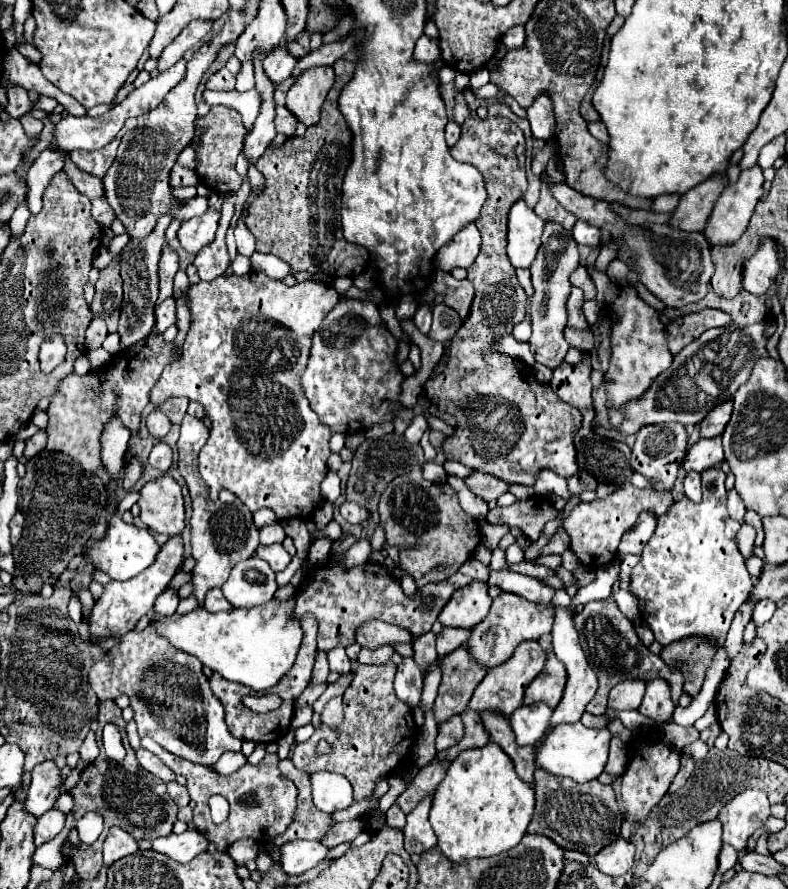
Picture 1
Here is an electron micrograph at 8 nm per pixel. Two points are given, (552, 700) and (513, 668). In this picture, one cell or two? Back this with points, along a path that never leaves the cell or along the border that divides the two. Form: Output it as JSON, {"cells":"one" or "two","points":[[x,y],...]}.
{"cells":"two","points":[[522,705],[527,686],[530,686],[531,682],[544,671],[547,659],[547,653],[536,640]]}

